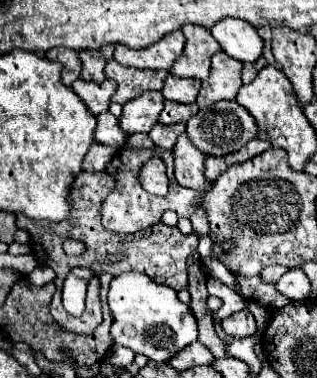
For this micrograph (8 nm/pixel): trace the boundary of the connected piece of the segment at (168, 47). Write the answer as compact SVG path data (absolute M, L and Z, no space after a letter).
M179 31L169 33L167 37L159 39L159 43L153 43L145 49L131 49L127 45L115 47L115 61L127 67L135 69L165 69L169 71L175 61L181 57L185 47L185 37Z

